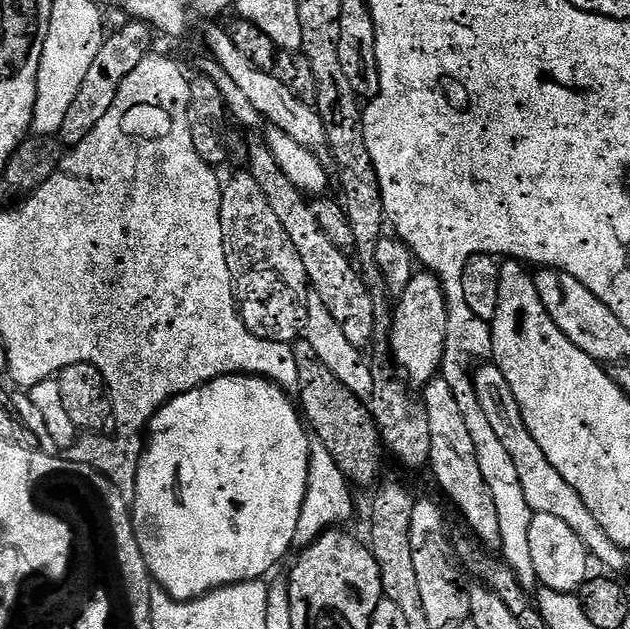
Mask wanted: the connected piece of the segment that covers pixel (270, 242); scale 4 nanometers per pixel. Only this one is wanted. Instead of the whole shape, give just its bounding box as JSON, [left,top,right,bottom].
[220,169,309,345]

